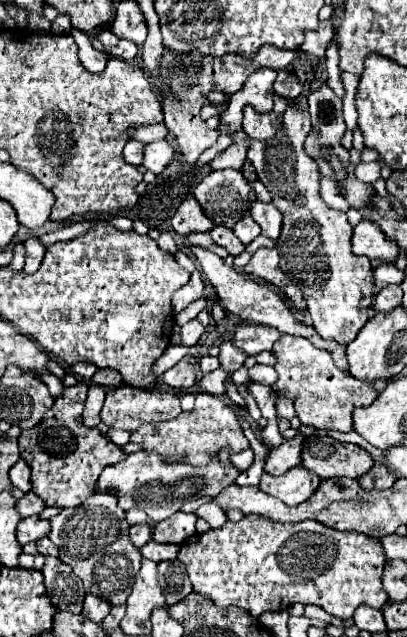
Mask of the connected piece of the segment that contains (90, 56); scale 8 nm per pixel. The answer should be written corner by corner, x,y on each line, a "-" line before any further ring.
77,28
71,30
71,36
75,38
79,46
79,60
91,74
103,74
103,68
107,64
107,54
101,50
95,50
87,38
87,34
79,32

